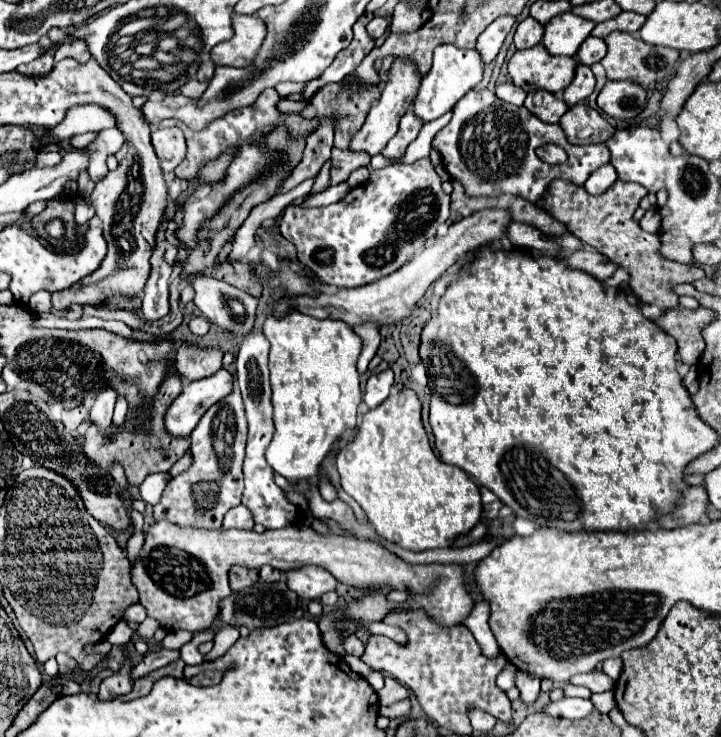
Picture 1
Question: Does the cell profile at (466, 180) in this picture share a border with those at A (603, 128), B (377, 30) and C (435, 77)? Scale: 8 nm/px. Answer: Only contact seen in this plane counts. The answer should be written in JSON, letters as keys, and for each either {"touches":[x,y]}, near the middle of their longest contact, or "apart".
{"A":{"touches":[574,143]},"B":"apart","C":{"touches":[461,98]}}

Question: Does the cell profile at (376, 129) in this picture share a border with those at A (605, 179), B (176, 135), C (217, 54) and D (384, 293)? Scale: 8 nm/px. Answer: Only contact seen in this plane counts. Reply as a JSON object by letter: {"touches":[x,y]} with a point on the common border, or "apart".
{"A":"apart","B":"apart","C":"apart","D":"apart"}

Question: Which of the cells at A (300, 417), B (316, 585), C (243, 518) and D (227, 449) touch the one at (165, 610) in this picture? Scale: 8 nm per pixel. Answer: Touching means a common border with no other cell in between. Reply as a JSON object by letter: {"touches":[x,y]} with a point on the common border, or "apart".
{"A":{"touches":[399,555]},"B":{"touches":[316,565]},"C":{"touches":[236,528]},"D":{"touches":[187,526]}}

